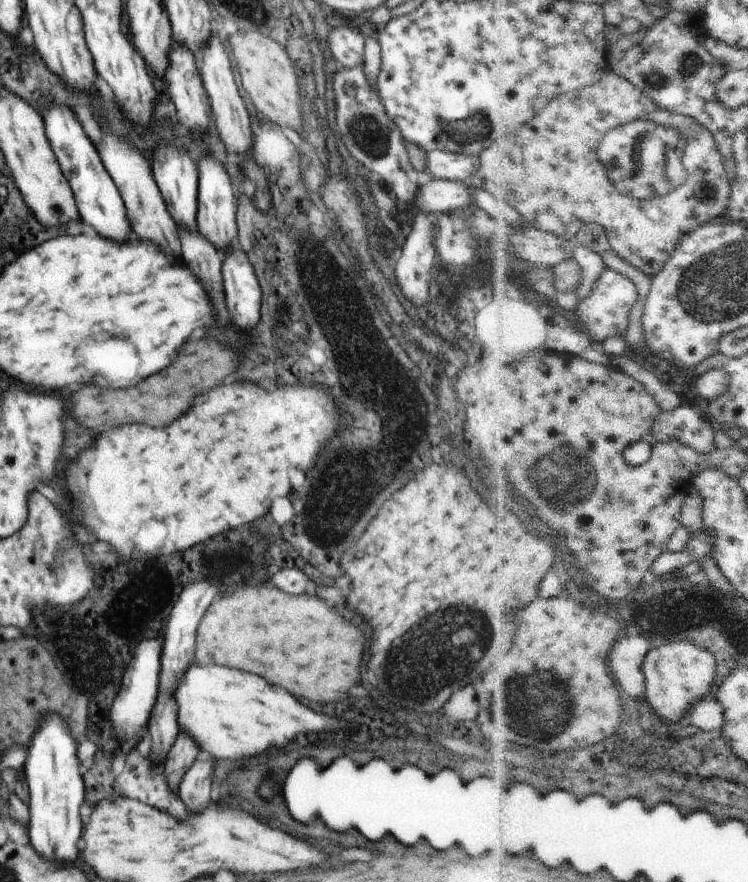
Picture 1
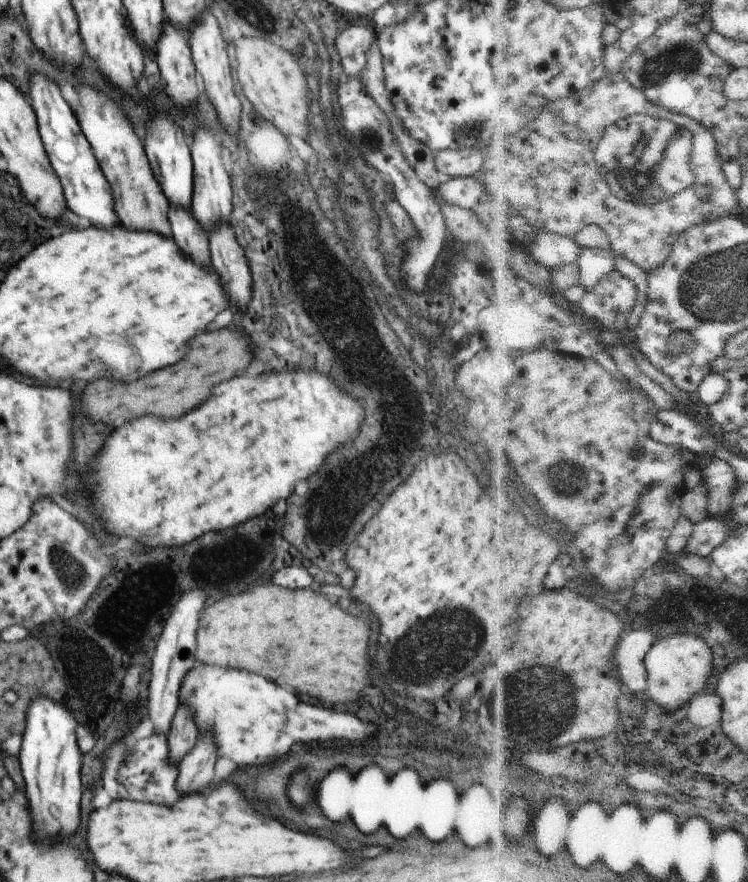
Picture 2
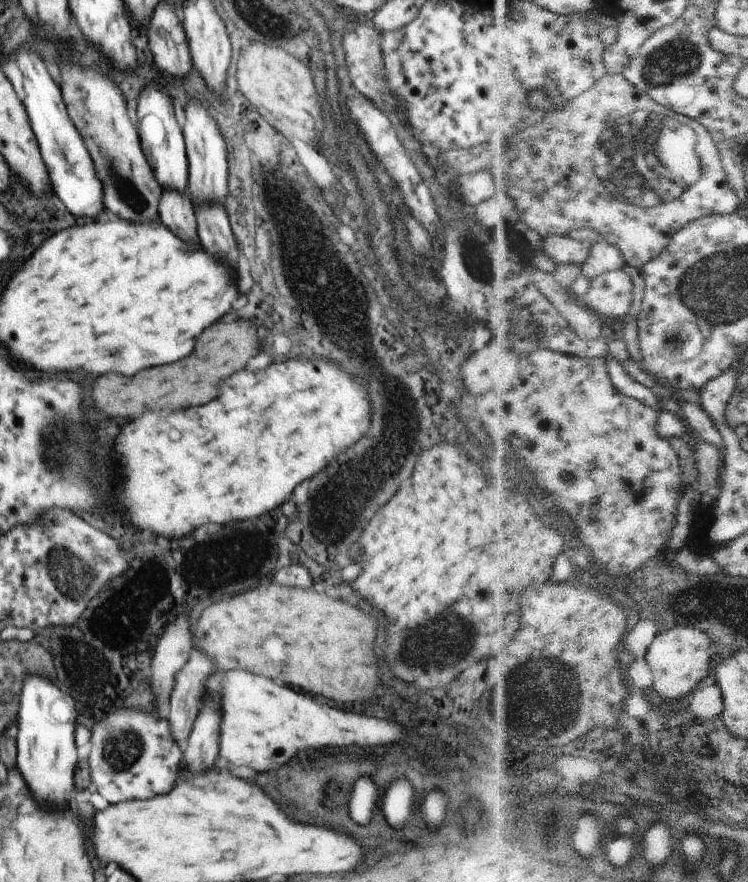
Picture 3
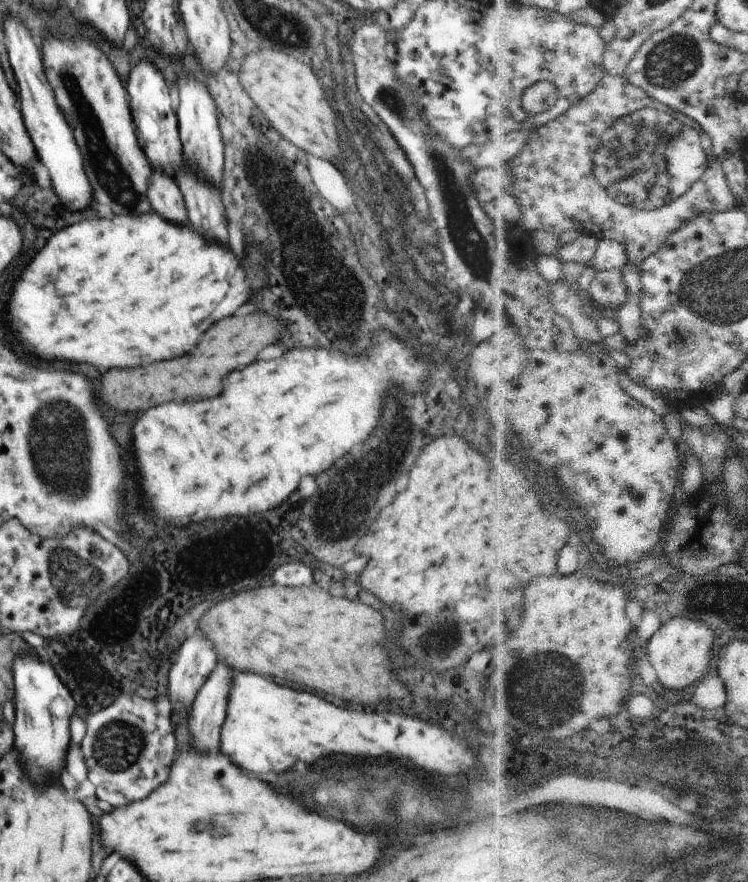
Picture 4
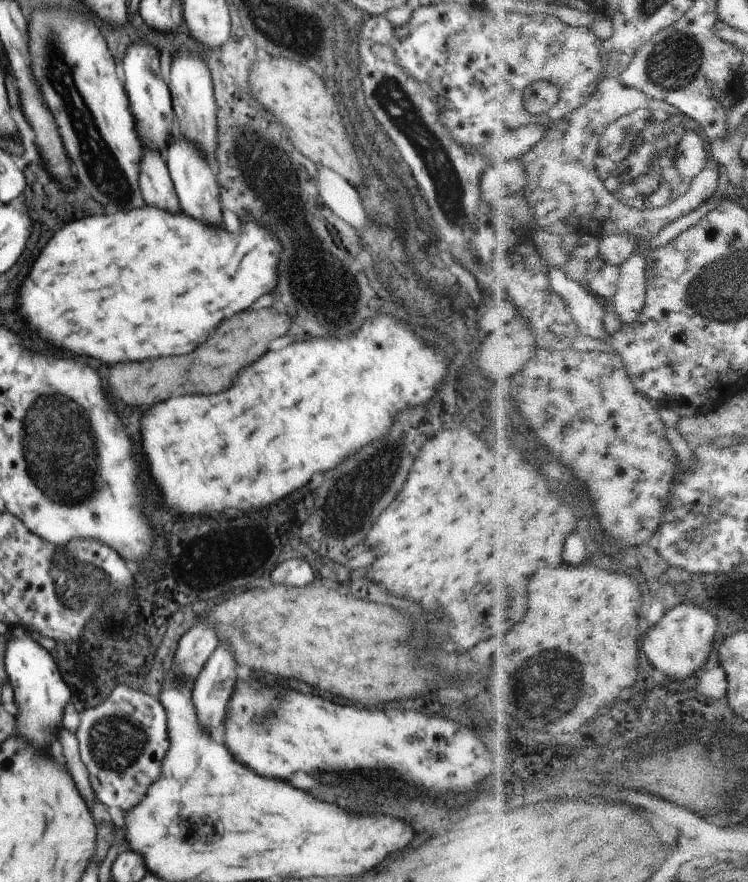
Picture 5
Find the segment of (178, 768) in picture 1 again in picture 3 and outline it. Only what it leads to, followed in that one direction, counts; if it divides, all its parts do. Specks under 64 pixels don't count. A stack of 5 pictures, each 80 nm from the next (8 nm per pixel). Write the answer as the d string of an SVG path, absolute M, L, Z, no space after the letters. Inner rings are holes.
M196 641L185 664L177 672L176 688L172 691L169 702L167 721L174 742L189 738L201 708L200 698L203 698L202 692L205 692L206 679L216 670L213 660L196 648Z

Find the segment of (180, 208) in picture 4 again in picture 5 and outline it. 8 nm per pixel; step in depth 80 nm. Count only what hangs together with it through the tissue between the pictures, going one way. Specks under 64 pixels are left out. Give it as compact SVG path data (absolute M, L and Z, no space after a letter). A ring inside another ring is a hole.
M143 146L142 176L140 190L148 206L178 214L180 204L174 189L164 155Z

